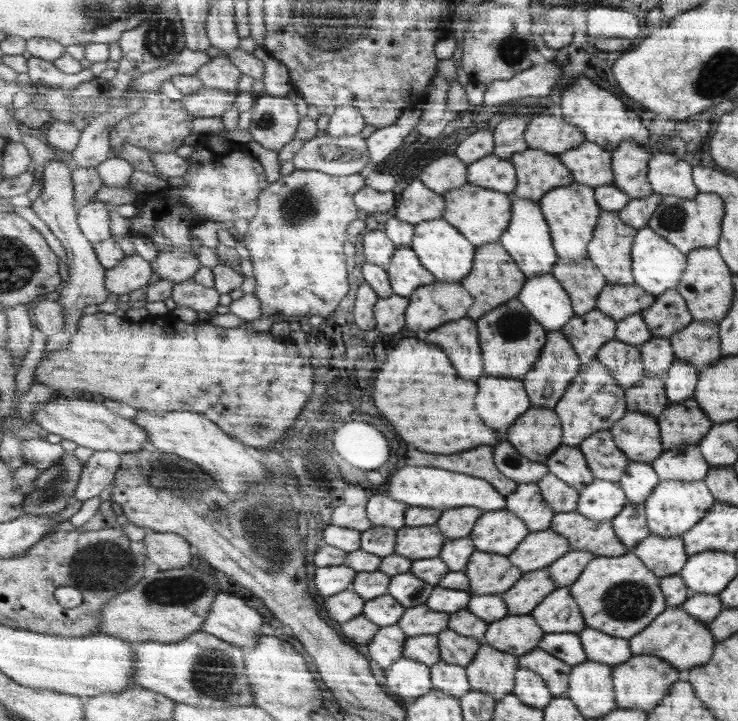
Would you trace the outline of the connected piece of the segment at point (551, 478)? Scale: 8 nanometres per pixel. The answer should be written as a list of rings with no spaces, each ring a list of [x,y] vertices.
[[[548,473],[537,482],[546,507],[555,513],[574,511],[577,508],[579,492],[562,482],[560,478]]]

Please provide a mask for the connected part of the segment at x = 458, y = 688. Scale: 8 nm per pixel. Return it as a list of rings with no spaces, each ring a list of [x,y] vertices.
[[[440,660],[430,667],[430,674],[432,689],[447,696],[462,698],[471,690],[464,666]]]

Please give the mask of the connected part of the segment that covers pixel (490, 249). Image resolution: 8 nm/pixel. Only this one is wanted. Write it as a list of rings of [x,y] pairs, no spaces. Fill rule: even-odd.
[[[498,241],[477,248],[475,251],[474,267],[470,276],[460,281],[460,284],[474,298],[472,306],[468,308],[466,318],[476,321],[486,315],[487,312],[494,311],[500,304],[516,299],[526,282],[527,278],[519,266],[515,264],[515,259]]]

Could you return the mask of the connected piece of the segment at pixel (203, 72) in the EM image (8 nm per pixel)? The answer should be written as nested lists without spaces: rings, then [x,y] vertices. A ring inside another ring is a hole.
[[[219,56],[210,58],[210,61],[195,72],[195,75],[204,88],[235,92],[241,72],[226,56]]]

